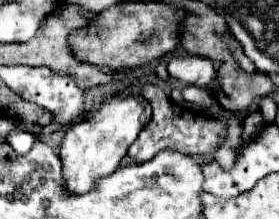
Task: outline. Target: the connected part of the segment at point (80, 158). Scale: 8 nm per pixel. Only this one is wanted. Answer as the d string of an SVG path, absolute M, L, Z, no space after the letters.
M111 98L87 120L71 126L59 148L65 190L71 194L85 194L97 184L97 180L113 174L121 158L127 154L127 148L133 144L141 128L149 122L149 116L151 108L141 98Z

